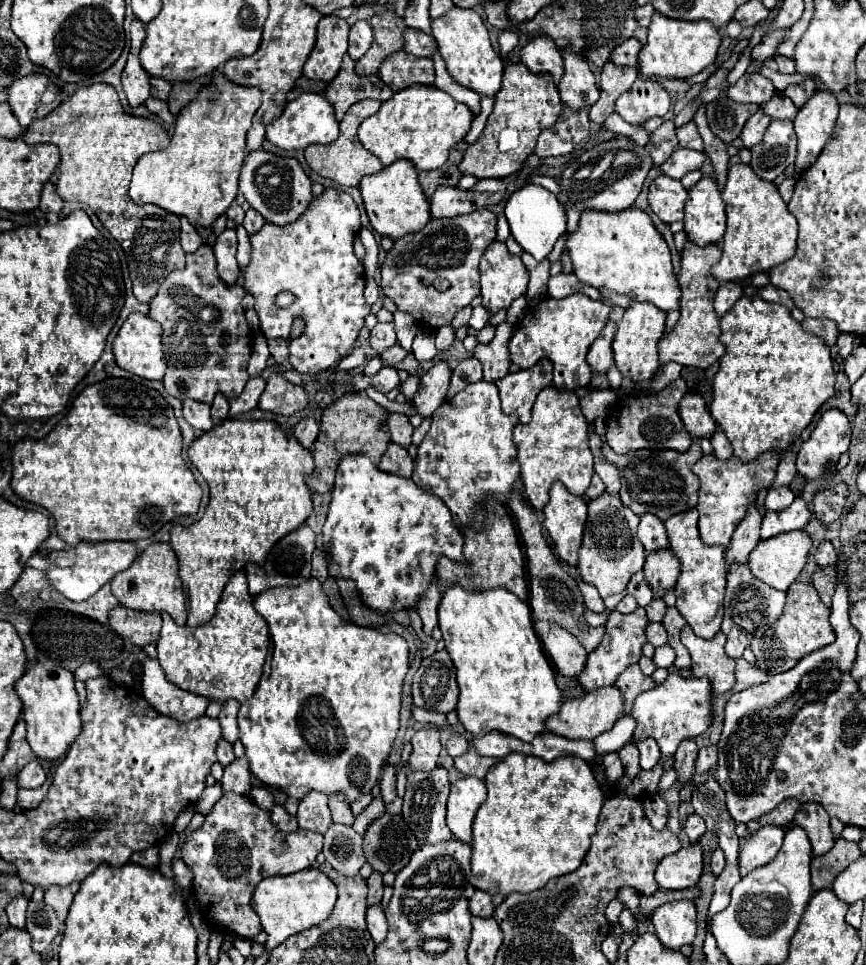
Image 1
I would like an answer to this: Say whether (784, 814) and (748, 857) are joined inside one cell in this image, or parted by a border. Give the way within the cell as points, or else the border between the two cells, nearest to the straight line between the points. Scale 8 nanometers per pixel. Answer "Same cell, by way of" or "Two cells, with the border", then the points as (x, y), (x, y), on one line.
Two cells, with the border (744, 828), (746, 832), (750, 834), (756, 833), (757, 831), (759, 831), (759, 829), (762, 829), (766, 826), (782, 827), (785, 829)

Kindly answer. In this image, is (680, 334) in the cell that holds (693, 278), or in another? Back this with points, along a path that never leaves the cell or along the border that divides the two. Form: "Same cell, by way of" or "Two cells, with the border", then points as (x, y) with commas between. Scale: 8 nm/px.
Same cell, by way of (685, 308)

